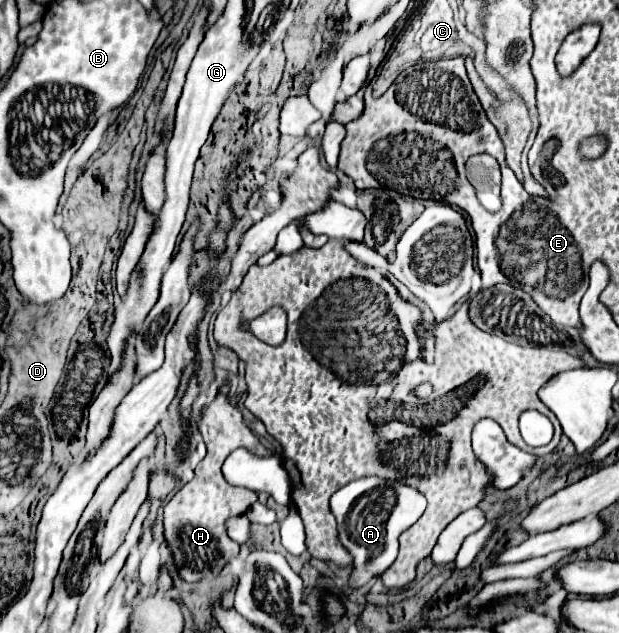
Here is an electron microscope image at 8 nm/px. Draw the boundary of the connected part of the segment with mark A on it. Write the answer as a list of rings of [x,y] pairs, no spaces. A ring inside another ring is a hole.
[[[363,476],[359,480],[349,482],[347,486],[343,486],[341,490],[337,490],[333,494],[331,508],[333,508],[333,514],[337,518],[339,542],[353,558],[351,574],[349,574],[349,588],[353,588],[353,590],[363,588],[373,578],[381,576],[395,562],[397,552],[399,552],[399,536],[401,536],[401,532],[405,528],[409,528],[417,518],[421,518],[421,514],[425,512],[425,506],[427,506],[427,500],[423,498],[423,494],[415,486],[409,486],[399,478],[387,480],[387,478],[381,478],[381,476]]]

